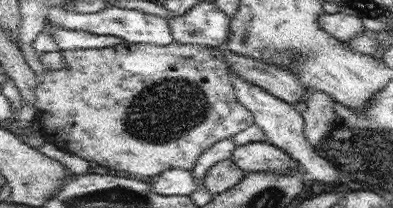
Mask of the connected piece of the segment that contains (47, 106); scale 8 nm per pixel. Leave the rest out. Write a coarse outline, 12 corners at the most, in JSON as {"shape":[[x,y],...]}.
{"shape":[[224,46],[64,50],[48,144],[154,178],[254,124]]}

